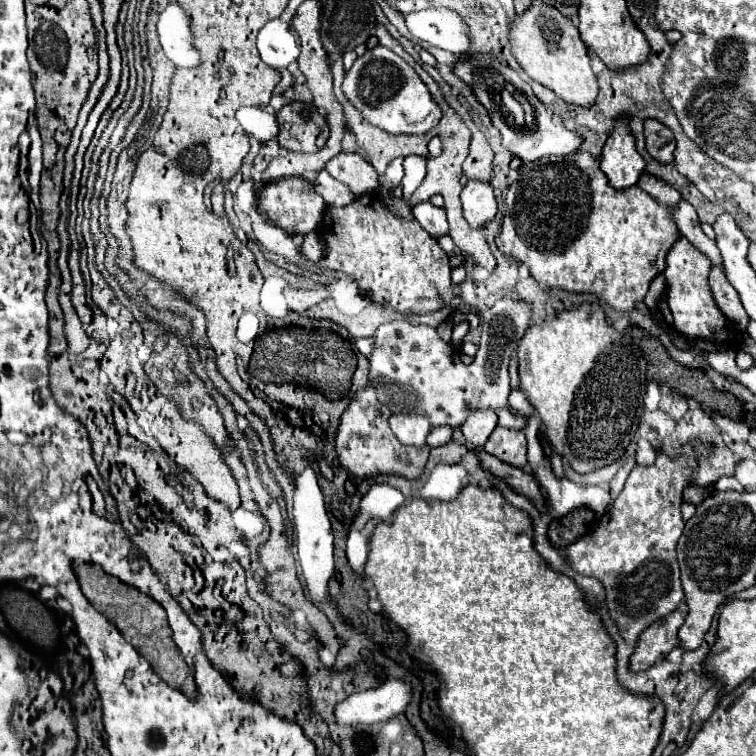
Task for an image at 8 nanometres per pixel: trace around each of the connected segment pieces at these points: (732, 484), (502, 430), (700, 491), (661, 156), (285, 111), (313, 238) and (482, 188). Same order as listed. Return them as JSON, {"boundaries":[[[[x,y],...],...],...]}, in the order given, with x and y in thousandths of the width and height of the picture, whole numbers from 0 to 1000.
{"boundaries":[[[[954,631],[954,634],[946,639],[946,652],[948,652],[948,649],[962,649],[962,647],[983,649],[983,642],[980,642],[972,631]]],[[[657,562],[642,583],[639,594],[679,618],[697,615],[697,578],[692,575],[692,570]]],[[[911,642],[911,644],[903,649],[903,663],[917,665],[917,668],[925,668],[925,665],[930,665],[930,660],[935,660],[940,652],[943,652],[943,642],[935,642],[935,644]]],[[[856,157],[853,160],[853,187],[856,187],[856,200],[864,210],[877,213],[877,216],[890,213],[893,181],[885,168],[872,163],[869,157]]],[[[388,134],[380,136],[369,149],[369,179],[366,187],[382,200],[414,202],[427,197],[435,181],[433,157],[422,149],[414,136]]],[[[419,306],[403,311],[403,319],[401,319],[398,332],[401,332],[401,337],[403,337],[409,345],[414,345],[414,348],[419,348],[422,343],[427,343],[427,319],[425,319],[425,313],[422,313]]],[[[618,239],[610,253],[610,269],[615,290],[623,300],[642,300],[657,282],[655,253],[647,242]]]]}

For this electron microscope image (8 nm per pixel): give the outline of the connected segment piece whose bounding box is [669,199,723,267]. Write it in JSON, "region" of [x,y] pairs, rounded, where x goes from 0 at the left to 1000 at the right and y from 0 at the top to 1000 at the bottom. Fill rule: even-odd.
{"region":[[[903,263],[898,266],[896,274],[890,274],[890,276],[885,276],[885,279],[888,279],[888,284],[890,284],[890,290],[893,290],[896,300],[898,300],[898,308],[901,308],[903,313],[909,313],[909,316],[919,324],[919,329],[925,329],[943,351],[956,353],[954,335],[951,335],[946,319],[938,316],[938,313],[930,308],[927,295],[925,295],[925,287],[922,287],[922,279],[919,279],[909,266],[903,266]]]}

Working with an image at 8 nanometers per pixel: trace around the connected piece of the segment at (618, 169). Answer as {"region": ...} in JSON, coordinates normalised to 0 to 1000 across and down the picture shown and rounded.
{"region":[[[821,152],[795,205],[795,226],[803,229],[813,250],[827,250],[843,242],[853,229],[853,210],[840,197],[840,181],[832,168],[832,152]]]}

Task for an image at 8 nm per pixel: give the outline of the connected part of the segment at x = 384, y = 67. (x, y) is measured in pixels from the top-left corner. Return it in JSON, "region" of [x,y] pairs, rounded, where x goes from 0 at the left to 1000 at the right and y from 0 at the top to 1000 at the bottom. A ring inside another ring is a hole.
{"region":[[[507,60],[485,65],[470,78],[467,89],[456,97],[454,123],[488,163],[522,179],[560,179],[570,173],[586,155],[583,142],[573,134],[565,112],[557,107],[549,91]]]}

